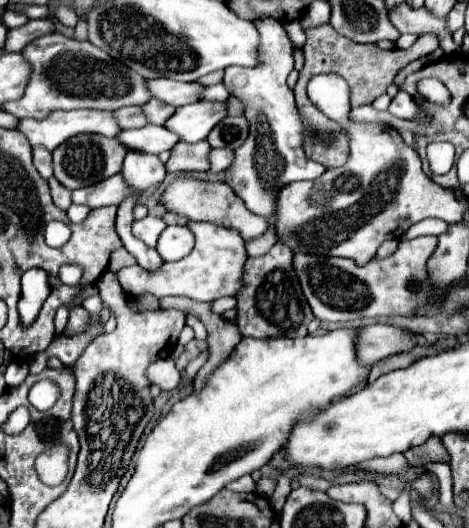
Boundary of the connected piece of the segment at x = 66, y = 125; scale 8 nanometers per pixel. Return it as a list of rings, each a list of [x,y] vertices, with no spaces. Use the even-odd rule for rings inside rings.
[[[113,110],[53,112],[45,120],[23,118],[19,122],[19,130],[29,138],[31,146],[41,144],[47,150],[55,150],[59,144],[63,144],[75,134],[95,132],[103,136],[117,136],[121,132],[121,126],[117,126]]]

